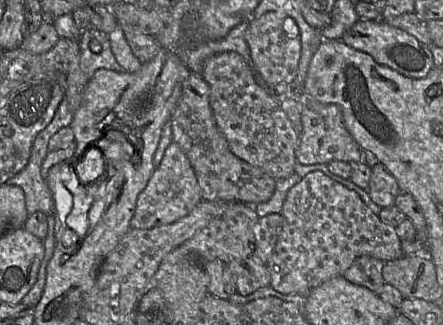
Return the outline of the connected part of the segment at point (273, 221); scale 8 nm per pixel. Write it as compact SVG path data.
M273 213L259 217L253 228L255 254L263 264L267 264L282 231L284 218Z

